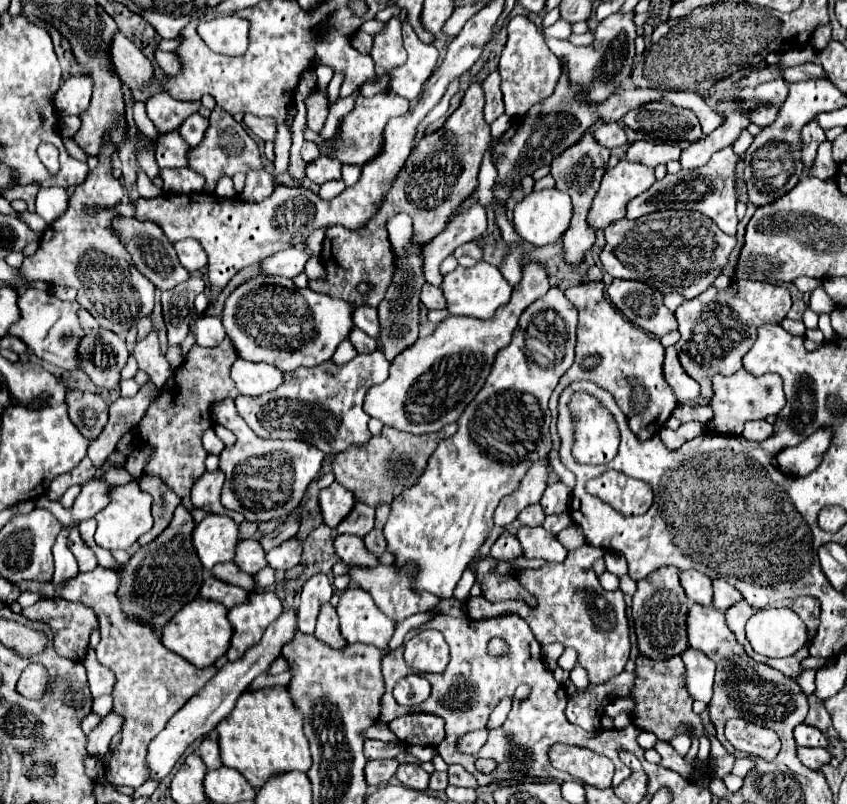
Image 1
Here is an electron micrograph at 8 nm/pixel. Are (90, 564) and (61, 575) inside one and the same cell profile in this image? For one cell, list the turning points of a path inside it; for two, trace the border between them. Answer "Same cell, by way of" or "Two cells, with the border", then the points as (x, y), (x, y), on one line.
Two cells, with the border (77, 528), (72, 529), (68, 536), (68, 547), (71, 549), (72, 553), (74, 554), (74, 557), (76, 557), (76, 561), (78, 561), (79, 573)

